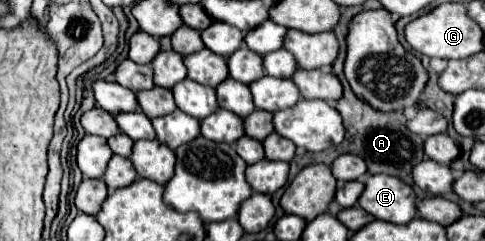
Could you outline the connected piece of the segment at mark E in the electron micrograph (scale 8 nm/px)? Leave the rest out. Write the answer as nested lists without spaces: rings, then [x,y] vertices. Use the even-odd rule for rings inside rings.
[[[371,175],[365,181],[359,205],[375,219],[403,225],[417,215],[415,199],[415,191],[401,179],[391,175]]]

